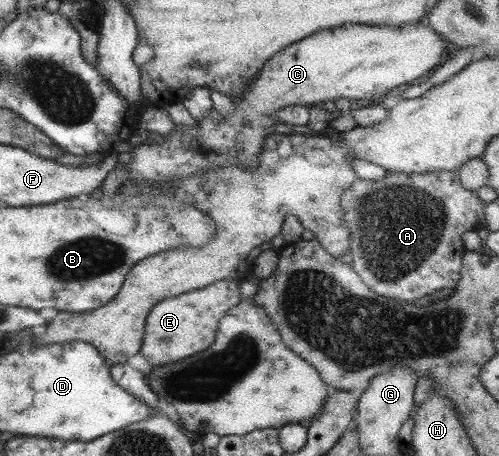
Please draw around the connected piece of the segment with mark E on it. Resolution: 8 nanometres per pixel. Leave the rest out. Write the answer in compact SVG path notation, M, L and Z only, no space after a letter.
M217 280L198 290L191 290L158 301L149 311L144 321L141 354L149 366L163 367L177 363L195 352L207 349L214 342L216 325L227 310L240 302L239 282Z

